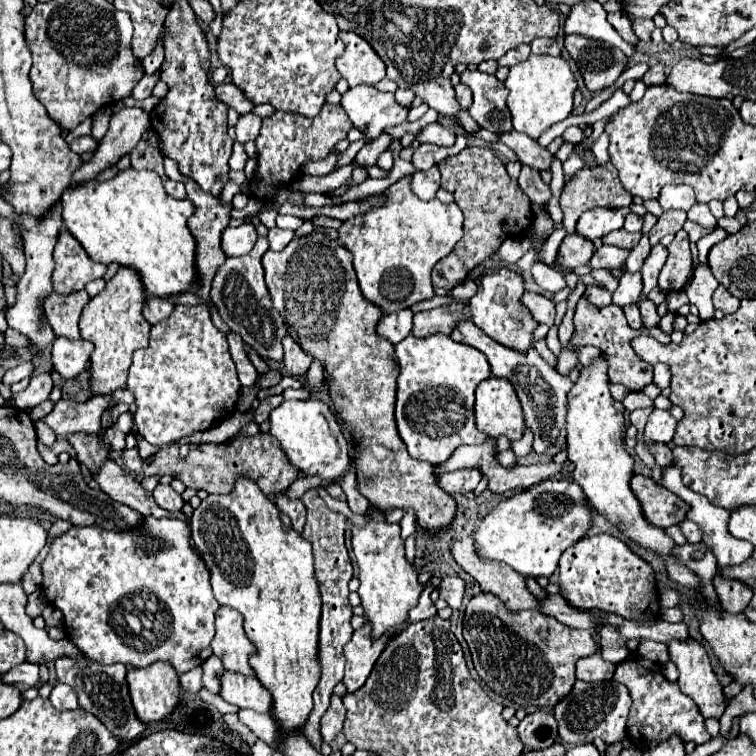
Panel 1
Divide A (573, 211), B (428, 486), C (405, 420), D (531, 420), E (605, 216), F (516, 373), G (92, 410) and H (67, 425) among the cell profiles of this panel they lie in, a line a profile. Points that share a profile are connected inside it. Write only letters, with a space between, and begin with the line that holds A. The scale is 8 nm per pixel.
A
B
C
D F
E
G H

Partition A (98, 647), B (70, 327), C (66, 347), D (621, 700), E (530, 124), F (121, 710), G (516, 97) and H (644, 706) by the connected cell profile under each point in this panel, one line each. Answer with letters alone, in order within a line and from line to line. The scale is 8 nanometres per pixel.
A
B
C
D
E G
F
H

